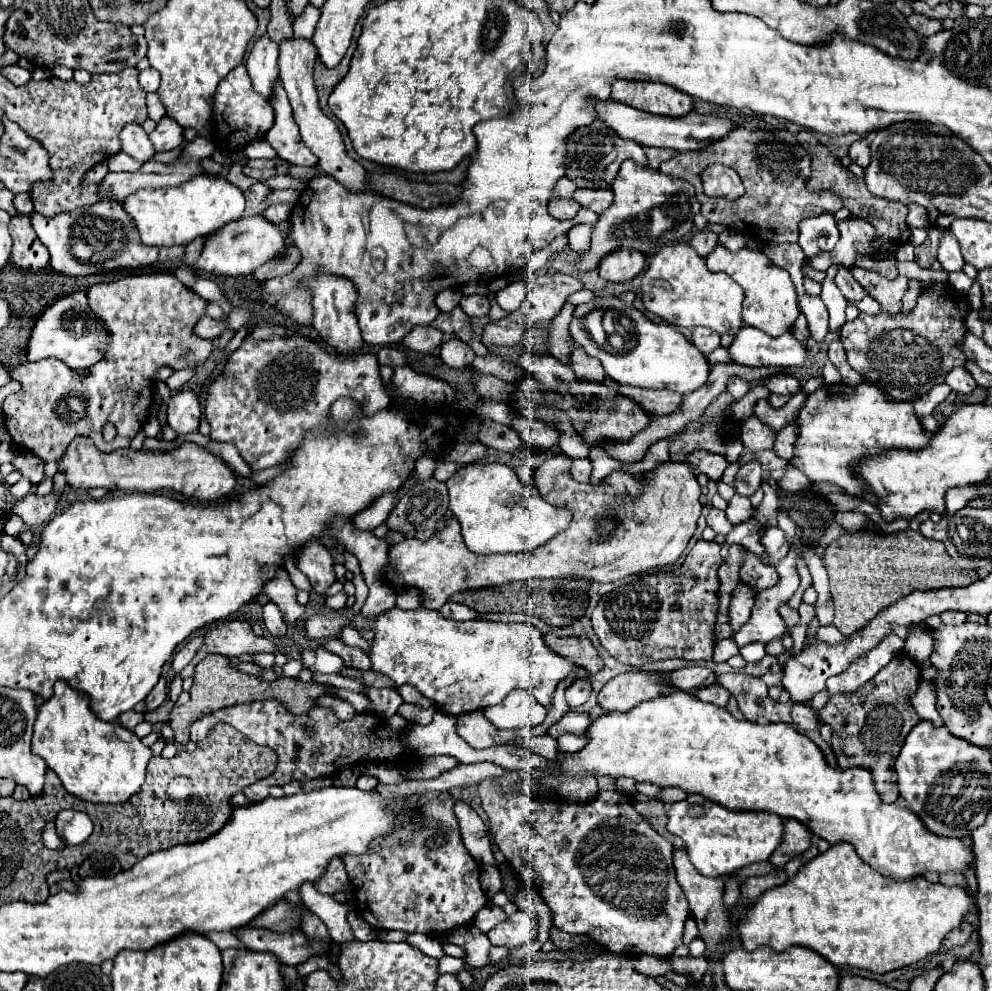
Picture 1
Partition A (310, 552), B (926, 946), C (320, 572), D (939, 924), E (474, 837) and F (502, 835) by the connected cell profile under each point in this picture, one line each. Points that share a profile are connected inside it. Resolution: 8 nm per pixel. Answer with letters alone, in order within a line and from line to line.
A C
B D
E
F

